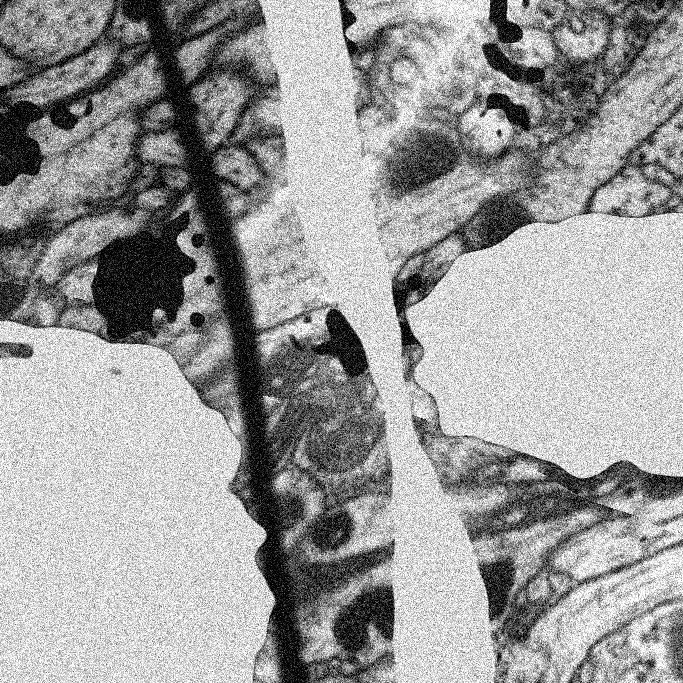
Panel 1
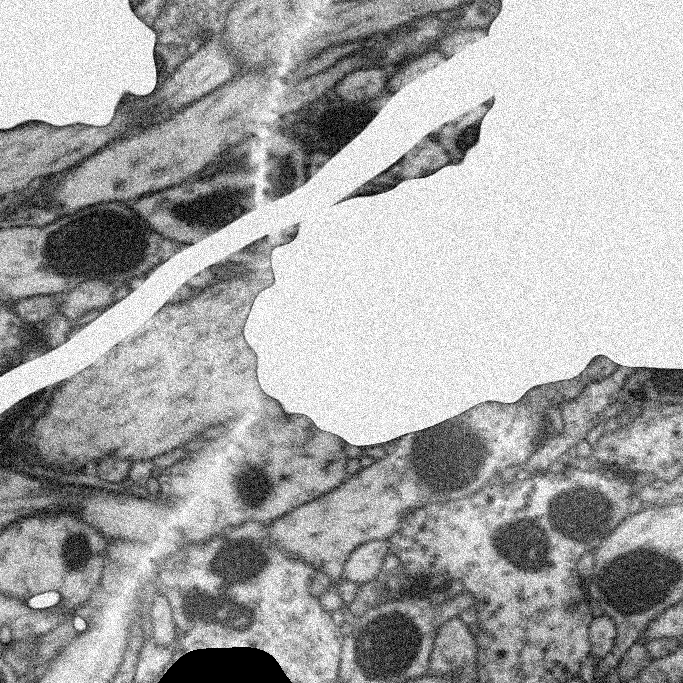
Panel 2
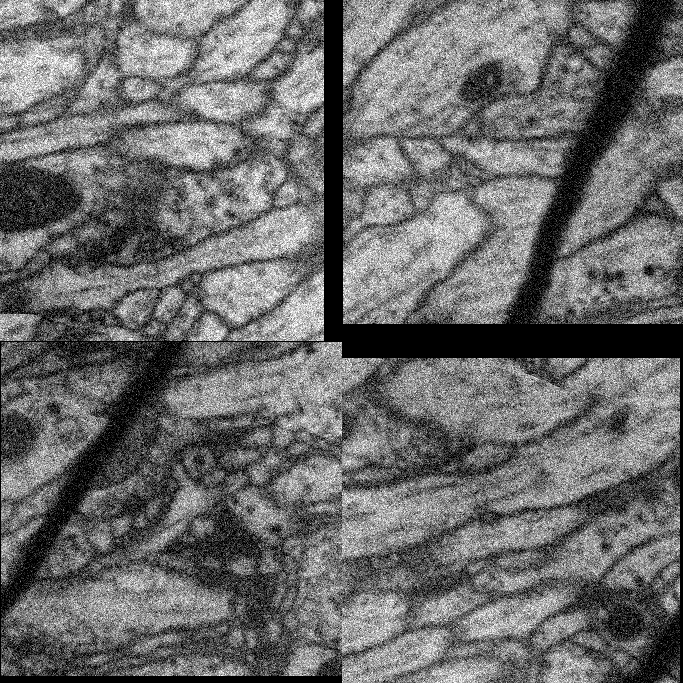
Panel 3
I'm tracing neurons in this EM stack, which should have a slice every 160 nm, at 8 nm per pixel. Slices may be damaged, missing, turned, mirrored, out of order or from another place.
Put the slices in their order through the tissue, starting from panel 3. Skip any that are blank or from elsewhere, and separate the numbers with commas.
3, 1, 2

